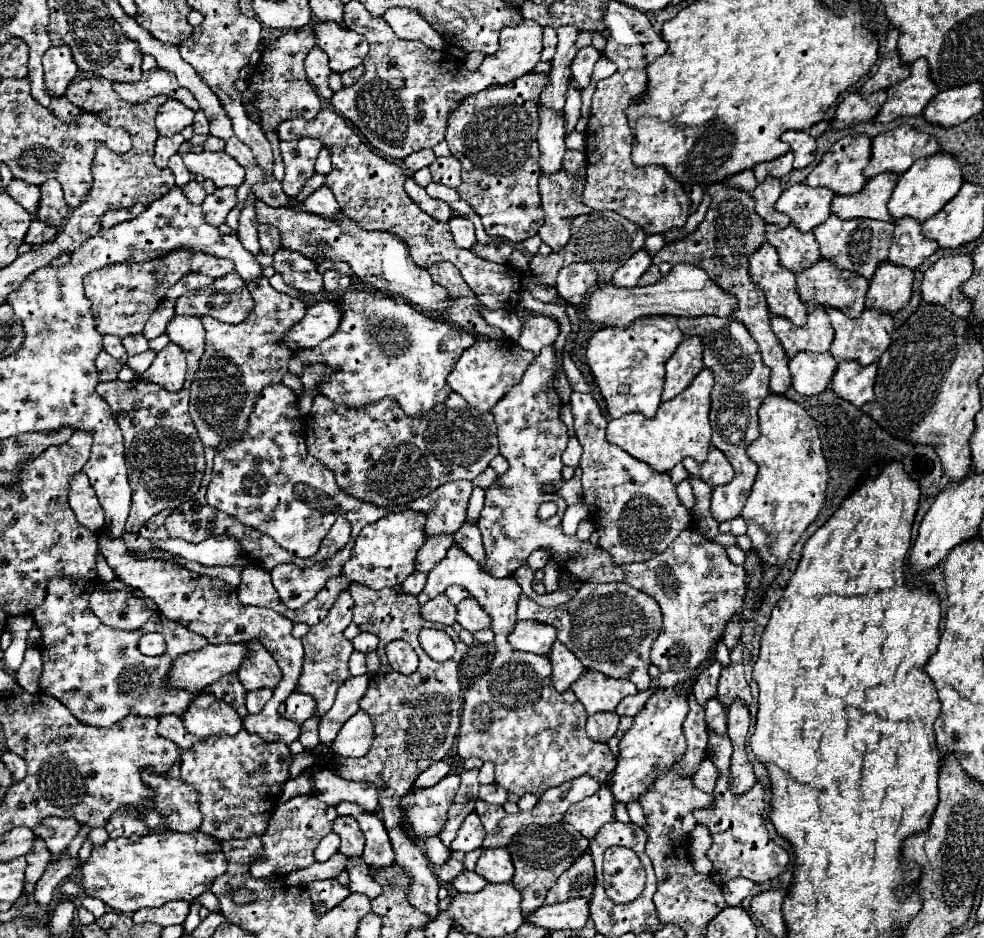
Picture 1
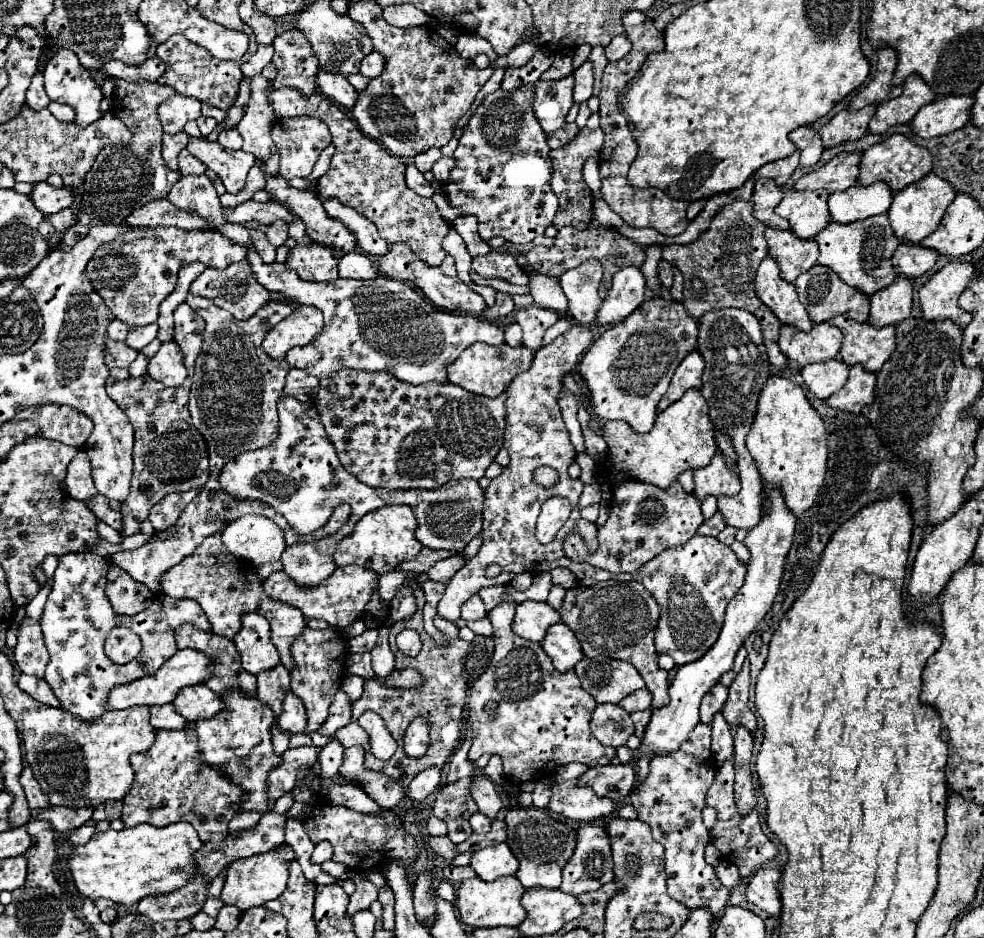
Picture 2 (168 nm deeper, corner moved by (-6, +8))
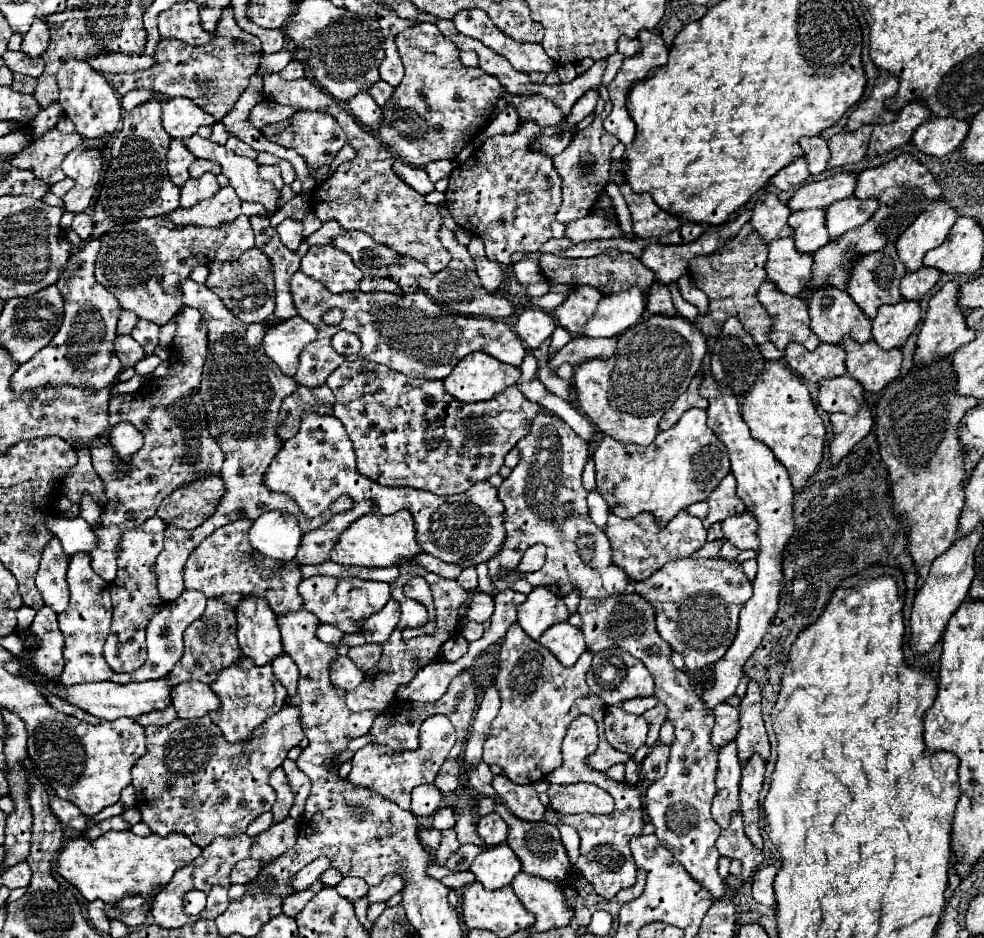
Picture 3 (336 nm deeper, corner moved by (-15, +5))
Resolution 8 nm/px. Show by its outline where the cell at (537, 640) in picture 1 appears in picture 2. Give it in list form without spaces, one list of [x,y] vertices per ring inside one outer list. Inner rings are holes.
[[[522,602],[516,606],[516,616],[512,622],[514,634],[532,640],[532,642],[542,642],[546,636],[546,630],[552,624],[560,622],[560,614],[550,608],[546,602]]]

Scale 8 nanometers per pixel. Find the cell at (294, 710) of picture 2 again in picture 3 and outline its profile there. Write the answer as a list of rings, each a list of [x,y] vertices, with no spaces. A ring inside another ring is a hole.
[[[283,707],[263,721],[251,741],[243,741],[243,745],[229,743],[209,715],[195,721],[175,719],[171,725],[145,729],[147,753],[133,765],[137,809],[143,815],[143,823],[157,835],[183,833],[201,849],[219,835],[243,833],[261,813],[271,811],[275,791],[269,785],[269,775],[305,735],[295,707]],[[175,771],[191,771],[191,775]]]

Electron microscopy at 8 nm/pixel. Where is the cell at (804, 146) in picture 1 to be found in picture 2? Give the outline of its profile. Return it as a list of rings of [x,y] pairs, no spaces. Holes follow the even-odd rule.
[[[810,126],[796,128],[790,132],[790,140],[800,150],[800,166],[814,166],[820,160],[824,146],[822,146],[820,134],[814,128]]]

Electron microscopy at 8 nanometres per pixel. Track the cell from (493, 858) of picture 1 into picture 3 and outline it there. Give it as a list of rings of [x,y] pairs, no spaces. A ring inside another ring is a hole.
[[[507,843],[479,853],[469,869],[485,889],[501,889],[521,871],[521,861]]]

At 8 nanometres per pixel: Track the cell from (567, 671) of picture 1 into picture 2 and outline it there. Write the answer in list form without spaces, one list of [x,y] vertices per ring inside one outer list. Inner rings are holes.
[[[562,622],[550,626],[546,638],[542,640],[542,648],[558,672],[570,672],[584,658],[578,638]]]

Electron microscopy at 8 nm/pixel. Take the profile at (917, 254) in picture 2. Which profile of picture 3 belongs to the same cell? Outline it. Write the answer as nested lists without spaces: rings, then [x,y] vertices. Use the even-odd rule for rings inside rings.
[[[919,269],[917,273],[907,273],[901,279],[901,295],[907,301],[921,301],[931,287],[937,283],[937,279],[941,277],[941,271],[937,269]]]

